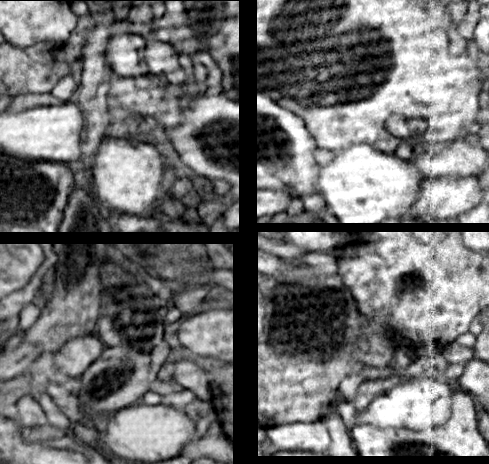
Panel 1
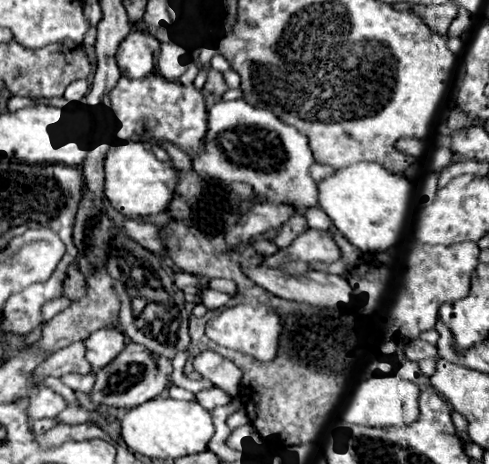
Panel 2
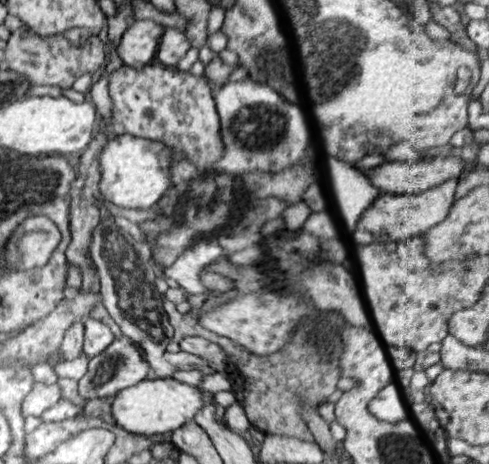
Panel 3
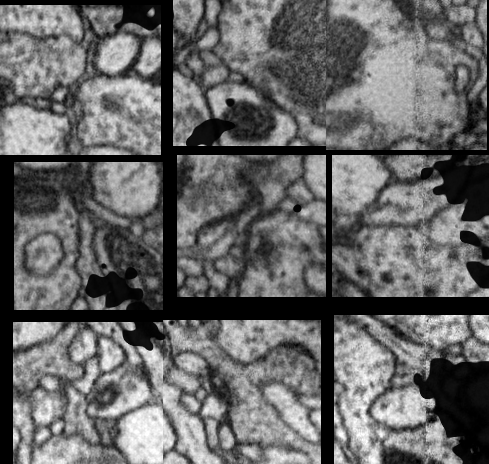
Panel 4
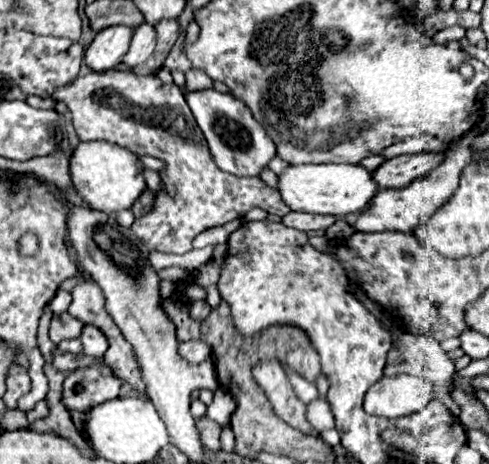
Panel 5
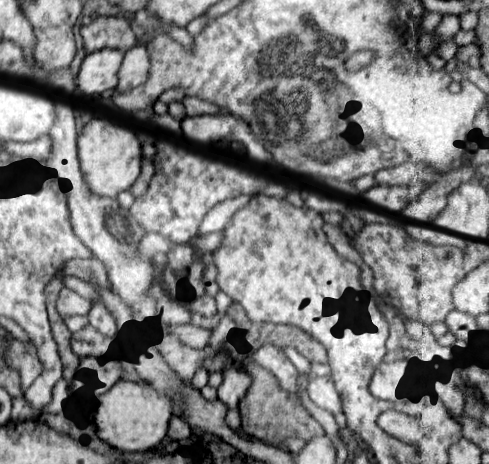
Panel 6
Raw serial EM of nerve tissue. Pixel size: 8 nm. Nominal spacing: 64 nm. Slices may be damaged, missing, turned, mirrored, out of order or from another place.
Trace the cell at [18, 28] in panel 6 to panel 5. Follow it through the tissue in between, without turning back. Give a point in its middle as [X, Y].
[4, 0]

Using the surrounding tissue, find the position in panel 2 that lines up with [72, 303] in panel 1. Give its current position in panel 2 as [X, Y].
[95, 296]

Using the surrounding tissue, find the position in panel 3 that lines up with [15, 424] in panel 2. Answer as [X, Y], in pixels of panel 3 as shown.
[7, 423]

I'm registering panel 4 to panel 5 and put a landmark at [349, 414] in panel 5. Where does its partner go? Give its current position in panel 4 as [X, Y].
[357, 416]

